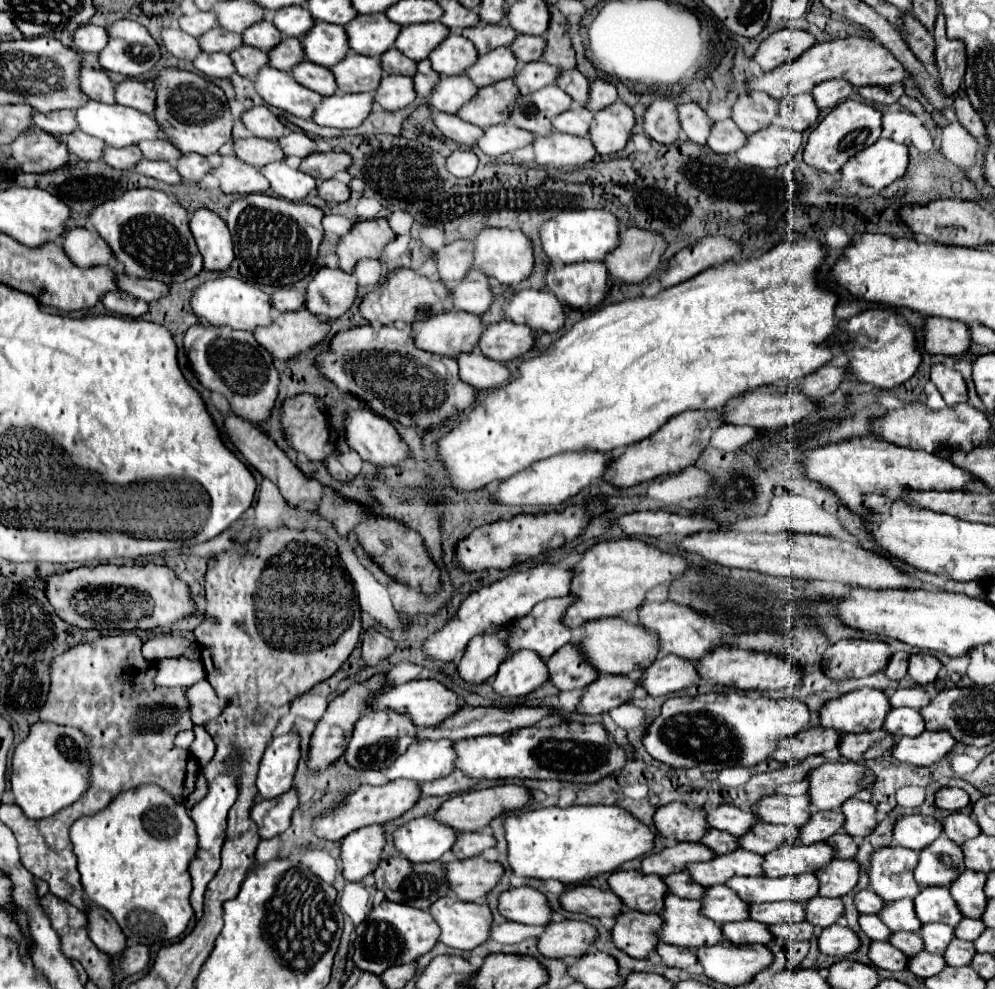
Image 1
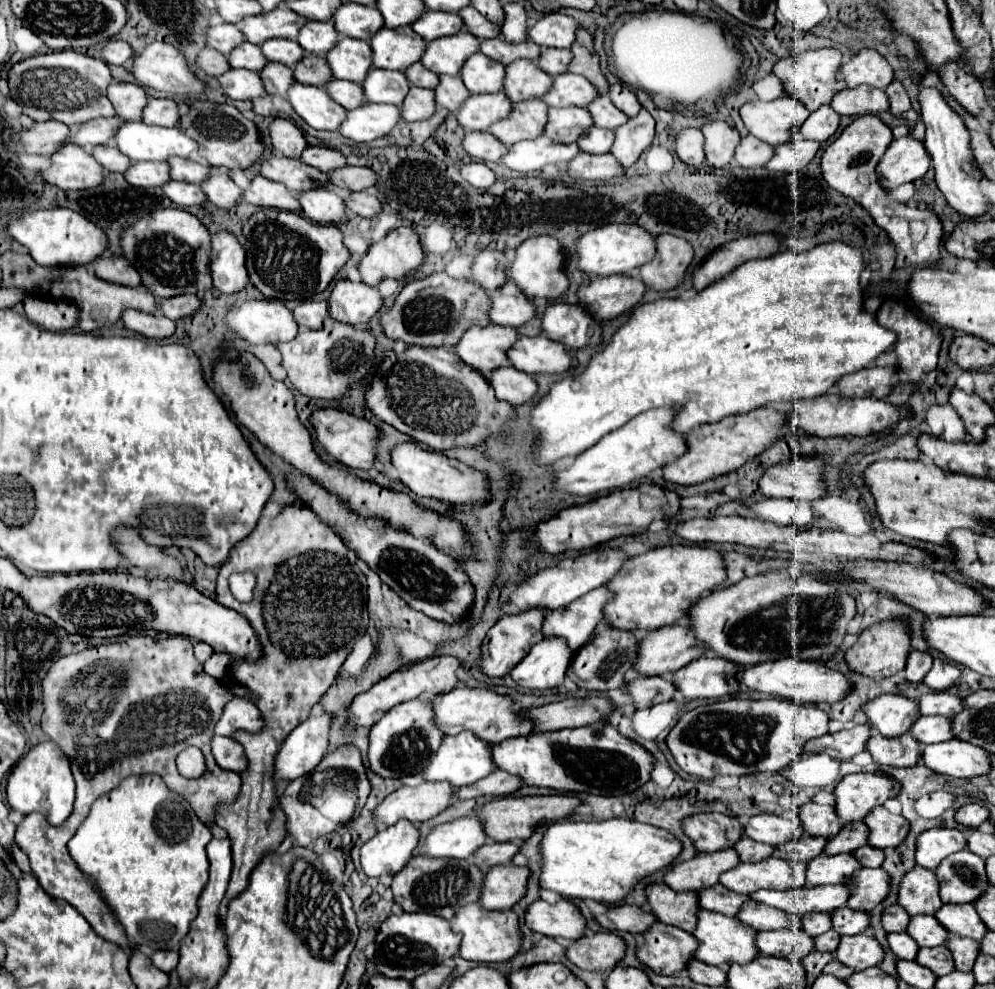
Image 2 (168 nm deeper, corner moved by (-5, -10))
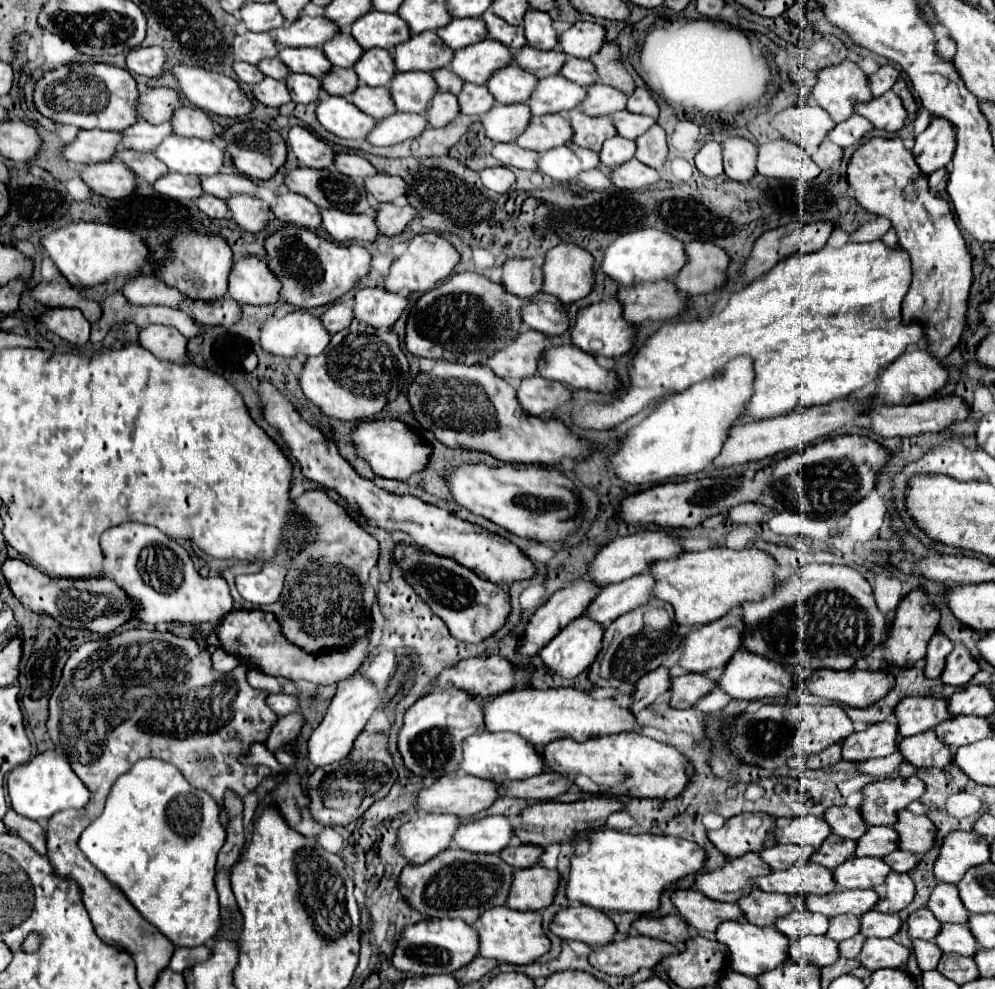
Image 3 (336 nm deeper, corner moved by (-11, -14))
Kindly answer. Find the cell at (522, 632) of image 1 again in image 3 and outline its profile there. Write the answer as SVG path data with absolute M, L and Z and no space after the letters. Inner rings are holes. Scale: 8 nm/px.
M639 574L619 584L605 586L587 606L585 616L605 628L621 614L627 614L637 606L643 606L649 600L651 586L653 578L649 574Z

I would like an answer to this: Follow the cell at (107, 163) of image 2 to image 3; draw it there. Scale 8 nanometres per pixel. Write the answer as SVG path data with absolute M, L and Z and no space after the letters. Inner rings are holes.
M117 150L115 158L121 160L133 174L145 178L147 182L155 182L159 174L167 174L167 168L153 158L149 152L137 152L137 150Z

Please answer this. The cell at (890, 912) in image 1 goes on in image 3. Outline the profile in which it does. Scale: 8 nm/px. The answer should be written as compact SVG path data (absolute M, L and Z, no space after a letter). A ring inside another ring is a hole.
M943 924L933 940L941 952L955 952L961 956L973 956L977 942L965 924Z

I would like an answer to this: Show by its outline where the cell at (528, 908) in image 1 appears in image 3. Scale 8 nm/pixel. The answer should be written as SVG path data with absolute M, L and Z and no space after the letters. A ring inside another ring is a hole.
M567 906L559 910L553 916L549 930L561 940L579 940L593 948L611 942L613 934L617 932L607 914L591 906Z

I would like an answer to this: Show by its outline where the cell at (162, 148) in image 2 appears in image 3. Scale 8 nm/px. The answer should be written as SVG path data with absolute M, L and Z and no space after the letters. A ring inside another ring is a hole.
M167 136L155 150L155 158L161 160L171 172L211 176L217 174L223 164L223 150L211 140Z

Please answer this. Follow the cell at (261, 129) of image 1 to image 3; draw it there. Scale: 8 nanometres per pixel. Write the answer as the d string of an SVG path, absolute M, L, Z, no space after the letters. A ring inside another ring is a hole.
M291 126L287 140L293 154L297 156L299 166L329 168L333 164L333 150L307 128Z

